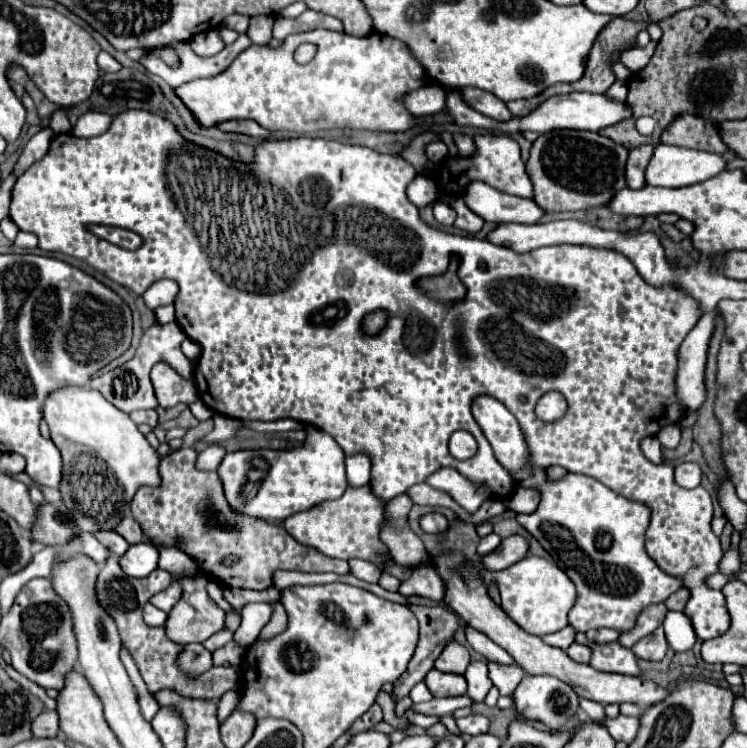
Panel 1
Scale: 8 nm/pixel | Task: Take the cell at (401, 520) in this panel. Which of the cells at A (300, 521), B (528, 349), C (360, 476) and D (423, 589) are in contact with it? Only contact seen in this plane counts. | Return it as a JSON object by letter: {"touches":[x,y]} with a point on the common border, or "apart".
{"A":{"touches":[379,530]},"B":{"touches":[395,497]},"C":"apart","D":{"touches":[421,566]}}

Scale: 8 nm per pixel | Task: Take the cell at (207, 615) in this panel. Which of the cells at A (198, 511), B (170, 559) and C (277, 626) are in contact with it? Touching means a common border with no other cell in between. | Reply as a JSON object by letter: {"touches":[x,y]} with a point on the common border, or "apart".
{"A":{"touches":[204,572]},"B":{"touches":[186,573]},"C":"apart"}

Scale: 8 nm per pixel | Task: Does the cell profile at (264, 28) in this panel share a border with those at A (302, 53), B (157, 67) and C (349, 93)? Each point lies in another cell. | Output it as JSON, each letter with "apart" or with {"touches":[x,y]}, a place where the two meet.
{"A":"apart","B":{"touches":[249,38]},"C":{"touches":[259,44]}}

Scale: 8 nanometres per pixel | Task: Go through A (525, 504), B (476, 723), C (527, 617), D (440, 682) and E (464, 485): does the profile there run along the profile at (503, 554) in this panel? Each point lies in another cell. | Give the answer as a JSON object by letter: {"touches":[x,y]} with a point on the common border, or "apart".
{"A":"apart","B":"apart","C":{"touches":[507,566]},"D":"apart","E":"apart"}

